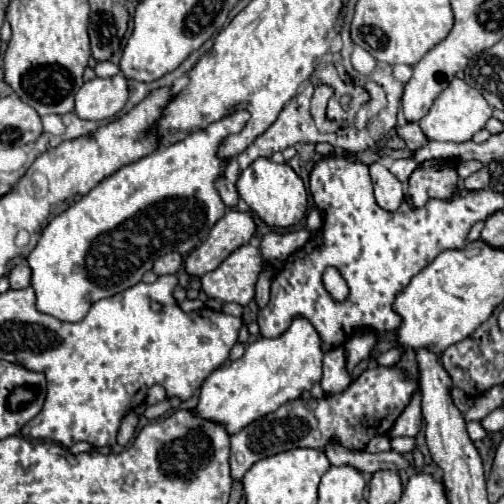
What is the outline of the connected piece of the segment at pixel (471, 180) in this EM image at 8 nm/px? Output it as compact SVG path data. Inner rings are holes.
M483 166L481 170L477 170L477 172L473 172L469 178L465 178L461 184L463 184L463 188L479 190L479 188L487 188L487 186L489 186L489 180L491 180L489 168L487 168L487 166Z

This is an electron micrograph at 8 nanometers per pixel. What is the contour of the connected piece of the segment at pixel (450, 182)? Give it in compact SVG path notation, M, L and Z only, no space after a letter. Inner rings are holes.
M431 160L423 162L407 182L407 200L413 206L423 206L429 198L447 200L457 190L457 172L453 166Z

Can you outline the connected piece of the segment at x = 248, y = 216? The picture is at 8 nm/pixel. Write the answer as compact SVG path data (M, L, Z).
M229 210L211 230L209 238L195 248L185 266L193 276L203 276L215 270L233 250L247 244L255 234L255 220L251 212Z

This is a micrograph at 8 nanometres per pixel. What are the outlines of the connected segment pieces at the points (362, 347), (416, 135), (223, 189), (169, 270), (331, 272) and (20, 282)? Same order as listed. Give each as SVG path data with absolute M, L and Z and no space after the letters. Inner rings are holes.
M355 334L345 344L345 350L347 350L347 370L353 370L357 366L357 362L367 358L375 344L377 344L377 336L375 334Z
M405 124L403 128L397 128L397 134L405 140L409 150L419 150L423 144L427 144L427 136L419 128L419 124Z
M219 178L219 180L217 180L217 190L219 190L221 200L225 202L227 208L233 208L233 206L239 202L237 188L235 188L235 184L231 184L227 178Z
M167 254L167 256L161 256L159 260L155 260L153 272L157 276L165 276L165 274L175 274L179 268L181 268L181 256L179 254Z
M327 268L327 270L325 270L325 274L323 274L323 284L325 284L327 292L329 292L335 300L339 300L339 302L343 302L343 300L347 298L347 294L349 294L347 282L345 282L345 278L341 276L341 272L339 272L337 268Z
M27 262L17 264L11 272L9 272L9 282L11 288L25 288L31 284L31 268Z

